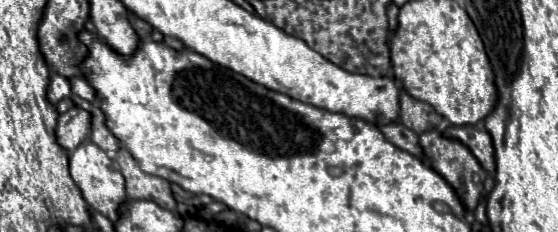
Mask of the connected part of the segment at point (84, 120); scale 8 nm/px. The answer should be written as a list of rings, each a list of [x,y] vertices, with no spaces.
[[[74,106],[58,118],[58,144],[72,152],[90,136],[90,112]]]

